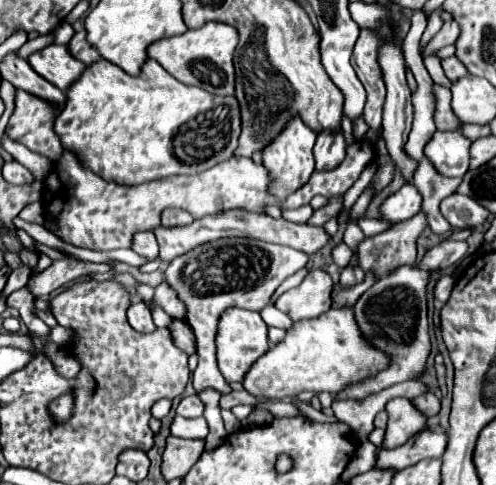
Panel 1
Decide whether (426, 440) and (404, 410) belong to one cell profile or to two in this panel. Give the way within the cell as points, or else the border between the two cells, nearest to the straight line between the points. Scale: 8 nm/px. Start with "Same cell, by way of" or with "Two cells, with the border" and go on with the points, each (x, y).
Two cells, with the border (380, 448), (397, 448), (405, 444), (412, 436), (427, 428), (430, 423)

